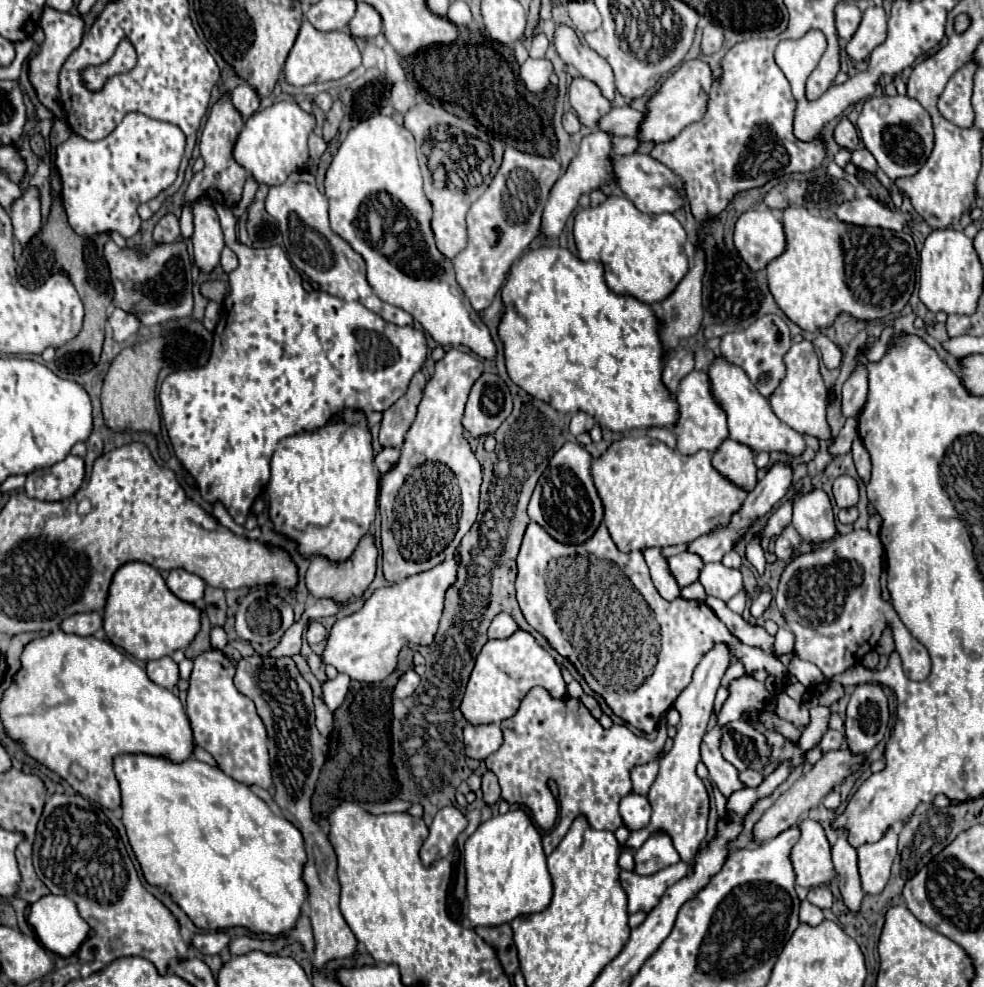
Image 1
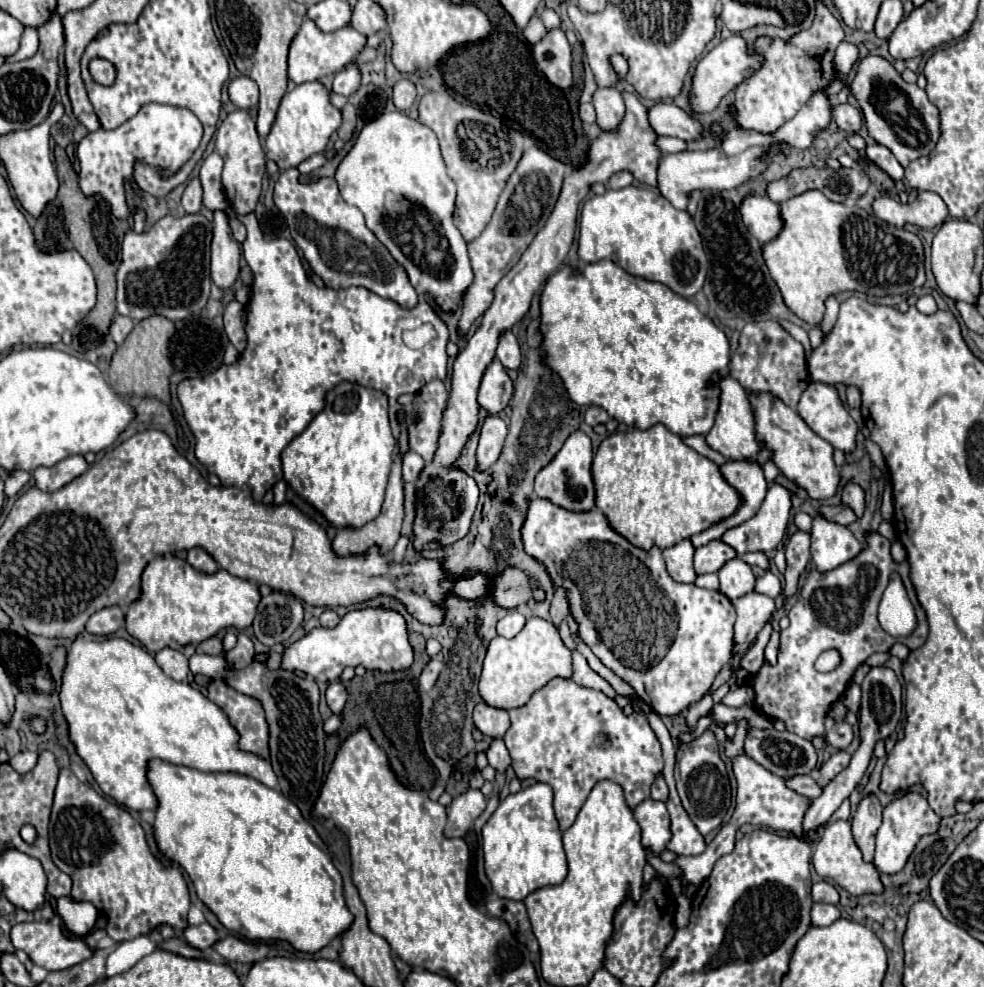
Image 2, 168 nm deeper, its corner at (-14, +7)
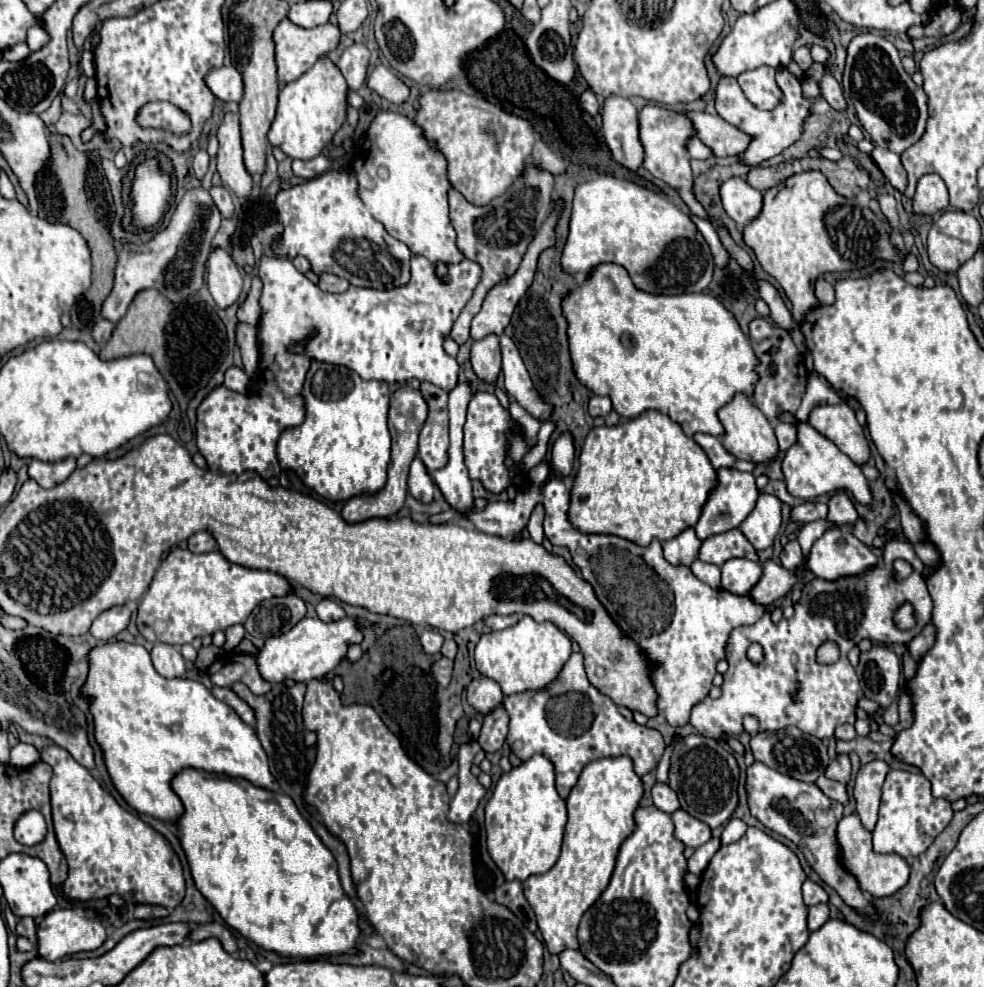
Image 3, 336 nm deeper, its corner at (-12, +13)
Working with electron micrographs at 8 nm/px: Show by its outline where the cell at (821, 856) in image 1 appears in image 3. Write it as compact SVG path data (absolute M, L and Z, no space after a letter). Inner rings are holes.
M855 814L843 816L839 820L837 846L841 850L841 866L859 882L859 888L863 892L869 892L871 896L891 896L901 886L905 886L905 882L909 878L907 860L903 860L895 854L875 854L871 848L871 834L861 826L861 822Z

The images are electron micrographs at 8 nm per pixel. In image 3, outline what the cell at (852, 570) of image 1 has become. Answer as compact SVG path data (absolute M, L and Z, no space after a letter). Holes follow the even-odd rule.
M893 540L885 544L885 554L887 554L887 562L875 564L869 570L861 572L861 574L853 574L853 576L843 576L837 578L833 582L823 580L823 578L813 578L803 586L803 594L801 600L795 604L795 614L789 620L781 620L775 628L767 628L765 620L767 614L763 614L763 618L753 624L753 626L741 626L735 628L731 632L729 644L727 644L727 662L729 662L729 670L723 674L723 694L713 700L713 698L705 698L699 704L693 706L691 710L691 724L703 734L703 736L711 736L711 738L719 738L723 734L739 734L743 732L741 720L745 714L757 716L759 718L759 730L781 730L785 726L795 724L799 730L813 734L817 738L831 738L835 726L849 722L855 722L853 710L857 706L857 700L863 698L861 694L861 686L857 680L857 674L853 670L853 666L847 660L847 654L853 646L857 646L861 640L871 640L877 642L877 636L917 636L921 634L921 630L929 624L931 620L931 598L923 580L923 568L925 564L919 560L919 556L915 554L915 548L911 542L901 542L901 540ZM895 558L903 558L913 566L913 574L907 580L895 582L893 580L893 560ZM903 602L911 602L915 612L917 612L917 626L901 632L895 628L893 624L893 612L897 604ZM823 640L835 640L841 648L841 658L839 662L831 664L831 666L823 666L817 664L815 660L815 650L819 648L819 644ZM751 642L759 642L763 646L763 662L753 664L747 658L747 646Z

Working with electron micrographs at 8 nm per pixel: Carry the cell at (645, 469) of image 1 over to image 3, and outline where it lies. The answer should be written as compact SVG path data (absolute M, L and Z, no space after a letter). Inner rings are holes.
M647 410L625 424L591 428L583 442L573 480L569 522L585 534L615 534L639 546L649 546L653 538L661 542L671 540L685 528L695 526L703 506L707 504L709 492L715 490L717 484L717 472L701 446L685 436L669 416L657 410Z

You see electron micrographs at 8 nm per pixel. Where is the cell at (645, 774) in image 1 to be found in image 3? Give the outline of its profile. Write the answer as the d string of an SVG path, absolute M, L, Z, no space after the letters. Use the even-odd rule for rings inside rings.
M655 782L655 786L651 788L651 798L655 802L655 806L667 814L673 814L673 810L679 808L679 800L677 800L677 794L667 786L667 784L661 784L661 782Z

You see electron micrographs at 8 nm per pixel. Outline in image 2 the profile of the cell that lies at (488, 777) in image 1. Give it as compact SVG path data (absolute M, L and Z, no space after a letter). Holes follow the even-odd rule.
M499 738L499 740L493 740L487 748L487 758L489 758L489 764L495 768L495 770L501 770L505 772L507 766L511 764L511 758L509 758L509 750L505 746L505 742Z

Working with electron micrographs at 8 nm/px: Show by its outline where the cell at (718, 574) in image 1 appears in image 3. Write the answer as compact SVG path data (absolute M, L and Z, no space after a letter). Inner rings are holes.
M731 558L721 566L721 586L731 594L747 594L761 578L761 566L751 560Z

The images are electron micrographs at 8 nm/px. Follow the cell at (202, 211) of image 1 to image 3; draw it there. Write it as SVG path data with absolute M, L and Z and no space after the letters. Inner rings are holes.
M217 246L209 254L207 262L207 286L217 306L227 308L233 302L237 302L241 294L241 284L243 284L241 270L233 262L231 254L225 248Z

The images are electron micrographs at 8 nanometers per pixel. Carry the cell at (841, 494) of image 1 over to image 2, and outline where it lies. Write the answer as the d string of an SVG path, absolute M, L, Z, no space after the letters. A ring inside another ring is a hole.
M847 484L843 488L843 496L841 496L841 502L845 506L849 506L857 518L863 516L863 510L865 510L865 496L863 496L863 490L861 486L857 484Z

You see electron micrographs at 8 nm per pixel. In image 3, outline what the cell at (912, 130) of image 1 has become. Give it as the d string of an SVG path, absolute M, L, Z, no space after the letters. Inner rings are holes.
M859 34L847 48L847 64L843 72L845 98L855 106L861 126L877 146L885 146L901 154L925 134L927 126L927 96L923 86L917 86L903 70L897 48L883 36Z

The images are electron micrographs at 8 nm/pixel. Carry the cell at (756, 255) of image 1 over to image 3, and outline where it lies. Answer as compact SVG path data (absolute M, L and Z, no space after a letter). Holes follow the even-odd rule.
M731 178L721 184L721 200L727 214L743 226L753 222L763 208L763 194L741 178Z

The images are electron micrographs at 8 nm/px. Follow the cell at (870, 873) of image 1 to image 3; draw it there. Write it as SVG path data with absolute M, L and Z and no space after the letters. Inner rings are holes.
M891 770L883 784L879 820L873 830L873 850L879 854L897 854L911 860L925 852L937 834L951 822L953 808L941 798L933 798L929 780L923 774Z

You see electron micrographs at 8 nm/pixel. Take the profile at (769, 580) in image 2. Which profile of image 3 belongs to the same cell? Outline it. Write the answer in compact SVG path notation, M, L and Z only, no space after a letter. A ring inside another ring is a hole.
M827 530L811 548L805 570L817 578L833 580L845 574L861 574L879 558L849 530Z

